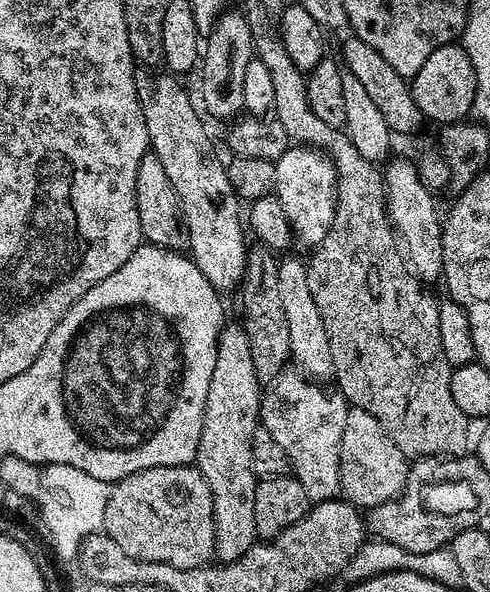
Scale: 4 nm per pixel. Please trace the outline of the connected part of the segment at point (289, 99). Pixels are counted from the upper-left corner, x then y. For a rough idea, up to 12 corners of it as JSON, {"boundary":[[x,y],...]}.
{"boundary":[[252,22],[272,116],[323,151],[333,222],[308,258],[333,377],[410,459],[466,456],[438,302],[385,179],[307,103]]}

